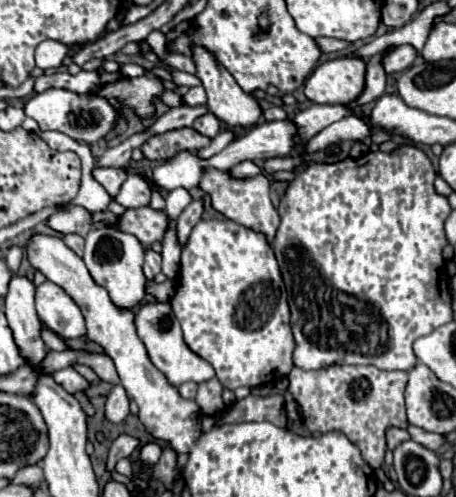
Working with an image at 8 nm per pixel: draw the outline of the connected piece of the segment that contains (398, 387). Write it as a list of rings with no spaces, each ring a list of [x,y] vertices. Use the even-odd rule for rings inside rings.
[[[330,365],[316,371],[304,371],[294,367],[288,375],[288,391],[300,405],[304,425],[310,433],[342,431],[360,451],[364,461],[372,469],[380,469],[386,453],[384,431],[390,425],[404,427],[404,387],[408,381],[406,371],[382,371],[372,365],[350,367],[350,365]]]

